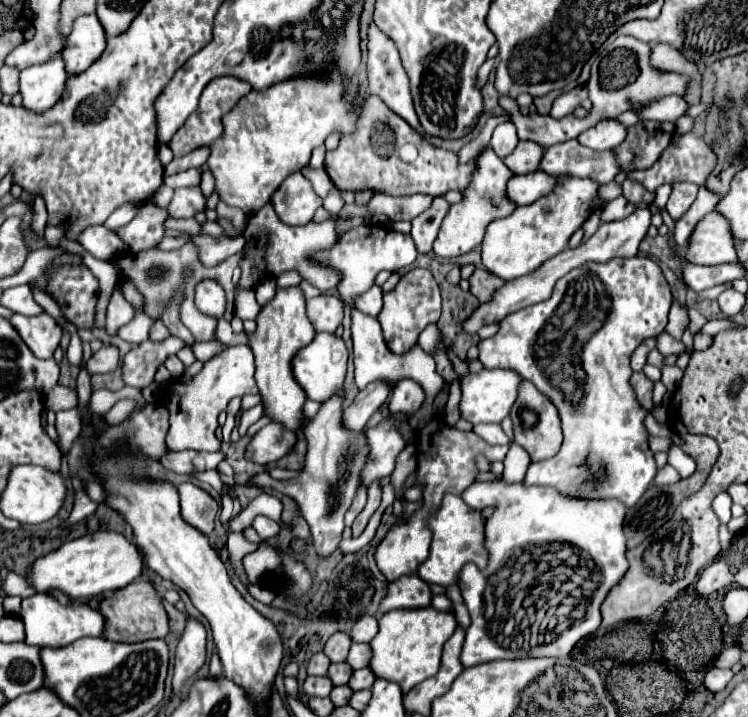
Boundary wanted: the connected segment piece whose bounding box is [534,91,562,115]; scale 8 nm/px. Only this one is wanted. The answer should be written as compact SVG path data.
M554 91L554 93L548 93L548 95L542 95L542 97L536 97L534 99L534 105L538 109L540 115L548 115L550 113L550 107L552 107L552 101L560 95L562 91Z

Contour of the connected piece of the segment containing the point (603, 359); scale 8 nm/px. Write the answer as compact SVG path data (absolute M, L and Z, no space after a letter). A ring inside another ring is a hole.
M636 255L630 259L610 259L608 263L588 261L586 265L566 273L566 277L562 277L554 287L554 293L548 301L506 315L500 323L500 331L494 337L478 343L478 359L484 367L516 371L522 379L532 381L544 395L548 395L560 411L564 431L562 449L552 459L532 463L524 477L526 485L550 485L572 497L616 498L626 507L638 503L656 475L656 463L654 454L648 449L648 433L644 427L644 417L648 411L642 409L636 401L636 395L630 387L632 369L628 365L632 351L644 339L660 335L664 331L670 305L670 287L660 267L652 259ZM572 359L578 359L576 367L586 373L584 395L578 403L564 399L560 385L564 363L570 367ZM590 459L594 461L594 467L586 467Z

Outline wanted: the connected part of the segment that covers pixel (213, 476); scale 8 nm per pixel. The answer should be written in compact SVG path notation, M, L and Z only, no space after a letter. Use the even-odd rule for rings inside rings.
M213 469L205 472L197 472L191 476L196 477L202 482L209 483L220 495L223 494L224 483L221 481L217 470Z

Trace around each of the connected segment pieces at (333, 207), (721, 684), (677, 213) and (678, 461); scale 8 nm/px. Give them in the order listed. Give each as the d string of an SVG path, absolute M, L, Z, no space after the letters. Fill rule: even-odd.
M334 188L328 196L323 199L323 207L332 214L337 215L343 206L344 201L341 192L337 188Z
M710 669L706 675L704 675L704 687L708 689L708 691L712 691L712 693L716 693L716 691L722 691L726 685L728 685L728 681L732 679L732 671L730 669Z
M674 183L672 185L672 193L666 203L666 209L674 221L688 211L696 193L698 193L698 185L694 185L694 183Z
M674 445L668 453L668 463L680 473L680 479L688 479L690 477L690 469L696 469L696 463L690 455L686 455L678 445Z

